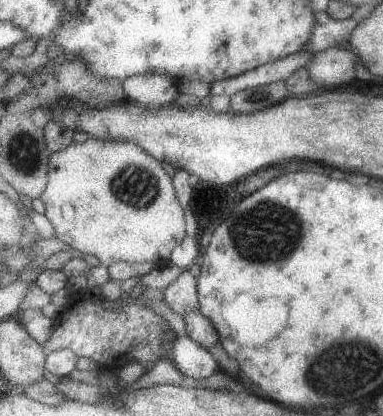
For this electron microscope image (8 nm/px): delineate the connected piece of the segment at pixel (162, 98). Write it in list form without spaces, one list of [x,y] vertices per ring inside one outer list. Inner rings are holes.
[[[138,74],[123,83],[124,101],[138,106],[158,108],[173,103],[179,95],[178,84],[160,74]]]

